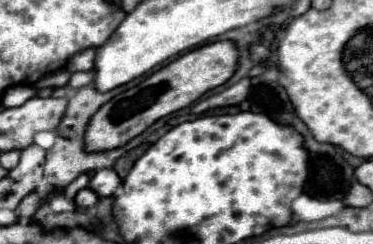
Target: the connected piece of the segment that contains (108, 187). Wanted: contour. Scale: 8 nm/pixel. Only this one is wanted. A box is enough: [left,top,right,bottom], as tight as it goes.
[89,168,121,196]

